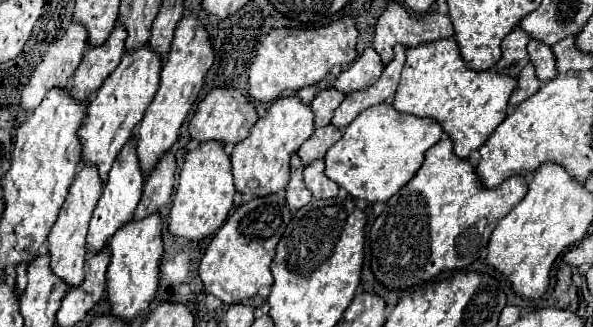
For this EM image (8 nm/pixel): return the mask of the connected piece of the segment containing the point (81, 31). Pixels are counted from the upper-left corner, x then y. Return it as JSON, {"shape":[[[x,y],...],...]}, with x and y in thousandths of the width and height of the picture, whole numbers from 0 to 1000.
{"shape":[[[120,67],[120,73],[113,80],[110,104],[83,141],[73,190],[62,202],[62,214],[59,214],[56,232],[52,232],[52,245],[46,251],[46,263],[42,263],[39,287],[35,287],[35,324],[39,324],[46,343],[52,343],[52,336],[62,330],[62,318],[76,300],[76,287],[79,287],[89,263],[106,263],[106,269],[116,263],[120,232],[126,226],[126,214],[130,214],[130,202],[133,202],[133,190],[137,190],[140,153],[143,153],[147,141],[150,141],[147,86],[143,86],[140,73],[133,73],[133,67]]]}

